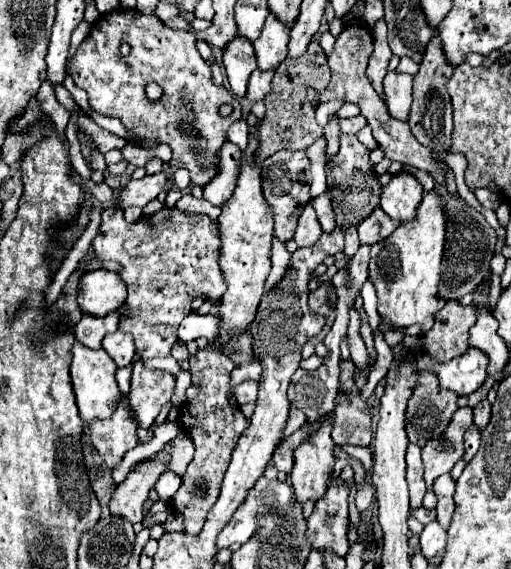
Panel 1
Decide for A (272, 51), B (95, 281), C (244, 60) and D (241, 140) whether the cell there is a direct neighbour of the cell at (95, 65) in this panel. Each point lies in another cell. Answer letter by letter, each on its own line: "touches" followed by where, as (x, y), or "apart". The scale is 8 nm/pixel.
A: apart
B: apart
C: touches (232, 93)
D: touches (229, 126)

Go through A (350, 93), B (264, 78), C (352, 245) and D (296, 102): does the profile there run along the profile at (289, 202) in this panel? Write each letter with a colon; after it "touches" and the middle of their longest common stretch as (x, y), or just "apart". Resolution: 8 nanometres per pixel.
A: apart
B: apart
C: apart
D: touches (282, 149)

